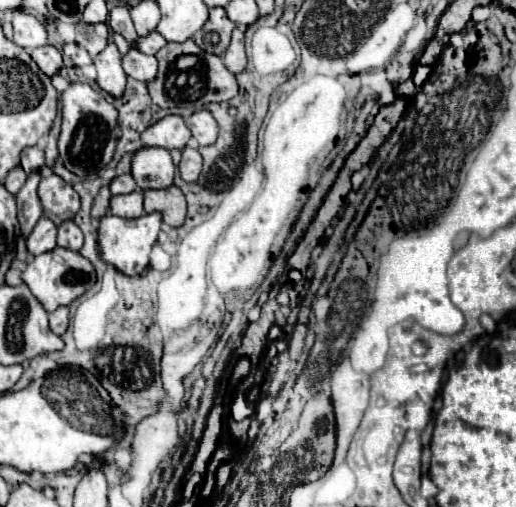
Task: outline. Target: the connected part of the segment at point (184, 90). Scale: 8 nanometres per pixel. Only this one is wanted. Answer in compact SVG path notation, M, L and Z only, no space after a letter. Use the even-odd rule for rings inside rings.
M187 39L183 43L167 43L155 57L159 61L159 73L153 83L147 83L147 87L149 87L153 103L159 107L187 107L191 111L199 111L207 103L229 101L239 93L237 79L231 71L227 71L223 59L201 51L193 43L193 39ZM185 55L193 55L197 61L193 67L179 69L177 61L179 57L185 57Z

